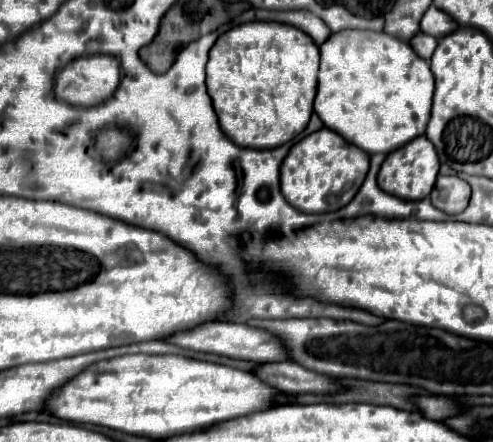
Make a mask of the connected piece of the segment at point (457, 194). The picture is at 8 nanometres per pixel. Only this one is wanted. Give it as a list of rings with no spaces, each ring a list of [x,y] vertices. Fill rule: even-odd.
[[[438,177],[434,191],[430,193],[430,201],[436,209],[448,213],[448,215],[458,215],[468,207],[468,199],[470,199],[470,185],[456,177]]]

